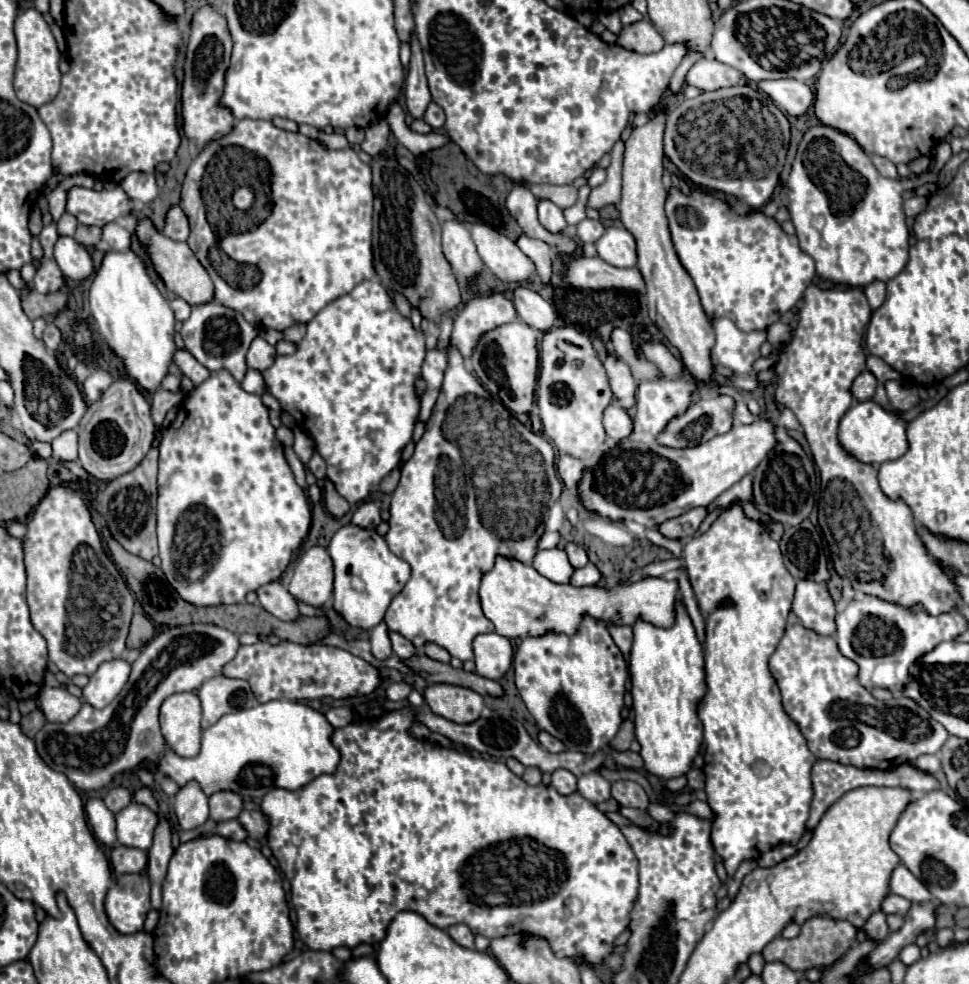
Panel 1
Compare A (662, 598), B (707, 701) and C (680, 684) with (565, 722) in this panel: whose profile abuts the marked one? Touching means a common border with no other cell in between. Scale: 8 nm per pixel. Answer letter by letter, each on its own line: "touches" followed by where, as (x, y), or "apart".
A: touches (564, 632)
B: apart
C: touches (627, 672)

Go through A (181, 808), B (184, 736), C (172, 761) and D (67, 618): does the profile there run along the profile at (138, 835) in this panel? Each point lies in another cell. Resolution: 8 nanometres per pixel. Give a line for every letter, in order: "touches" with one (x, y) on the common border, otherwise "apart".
A: apart
B: apart
C: apart
D: apart

